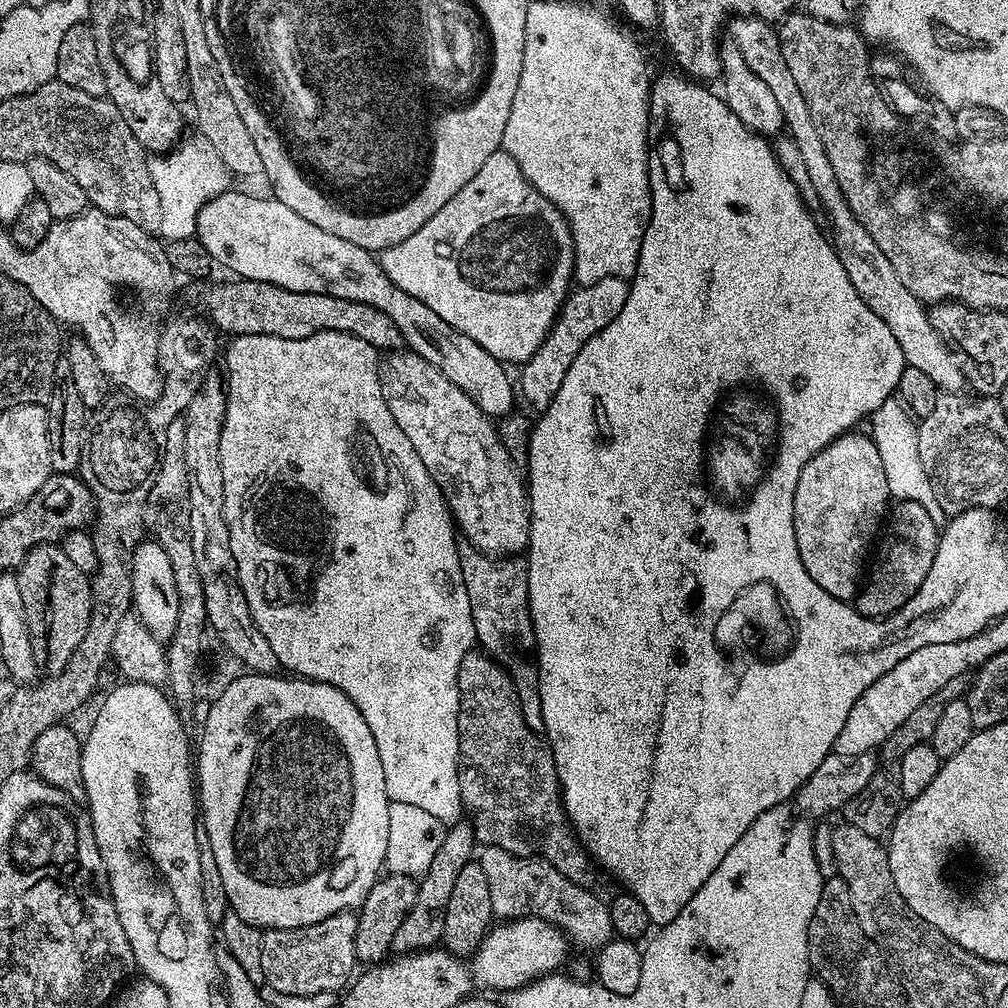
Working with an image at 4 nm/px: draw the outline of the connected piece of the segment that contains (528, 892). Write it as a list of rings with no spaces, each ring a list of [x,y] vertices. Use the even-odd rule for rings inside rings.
[[[484,846],[479,849],[478,863],[486,874],[486,882],[490,882],[490,906],[497,921],[533,916],[559,928],[575,947],[577,944],[580,948],[599,950],[613,939],[608,904],[600,901],[592,888],[570,882],[570,878],[566,878],[562,870],[554,870],[550,862],[539,856],[515,856],[501,848]]]

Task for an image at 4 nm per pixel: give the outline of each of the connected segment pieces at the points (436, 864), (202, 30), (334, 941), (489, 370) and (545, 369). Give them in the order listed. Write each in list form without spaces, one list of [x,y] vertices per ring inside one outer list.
[[[457,822],[445,831],[442,846],[438,846],[438,854],[434,854],[434,859],[430,862],[430,870],[426,870],[426,874],[419,877],[414,906],[410,906],[410,914],[402,918],[402,926],[398,926],[398,934],[394,934],[393,953],[418,952],[426,948],[437,947],[443,941],[446,906],[450,903],[454,881],[458,879],[462,866],[473,863],[474,849],[477,844],[476,832],[471,823]]]
[[[199,14],[193,15],[192,24],[181,23],[182,42],[186,48],[186,70],[188,71],[188,91],[190,105],[196,111],[196,120],[200,123],[199,135],[218,154],[218,158],[227,166],[229,173],[236,176],[260,176],[263,173],[262,158],[258,158],[258,148],[246,130],[238,109],[230,94],[226,92],[222,77],[218,72],[210,42],[206,42],[206,26]]]
[[[352,910],[339,912],[310,926],[267,929],[260,938],[264,984],[282,990],[282,994],[339,993],[349,983],[352,967],[358,964],[354,954],[355,933],[356,912]]]
[[[229,190],[218,194],[202,210],[196,219],[196,239],[210,250],[213,261],[224,268],[229,268],[231,275],[246,280],[270,282],[274,286],[282,286],[286,290],[305,292],[306,294],[330,294],[334,298],[346,298],[350,302],[366,302],[366,306],[374,306],[398,326],[404,344],[413,352],[417,352],[430,366],[438,366],[454,386],[476,403],[489,418],[503,418],[513,411],[512,392],[514,396],[514,380],[508,377],[509,369],[501,361],[494,359],[474,338],[466,338],[450,322],[442,322],[430,306],[418,302],[406,290],[398,290],[394,282],[380,268],[379,259],[373,253],[366,251],[362,246],[354,246],[354,242],[346,242],[346,238],[338,238],[327,230],[306,222],[299,214],[294,214],[290,206],[282,206],[282,202],[275,198],[263,200],[260,196],[247,196],[244,192]]]
[[[613,274],[610,278],[593,280],[587,286],[577,287],[569,291],[560,307],[560,314],[552,324],[550,334],[538,346],[538,350],[519,369],[518,392],[525,396],[536,410],[548,407],[549,402],[558,394],[558,386],[562,386],[562,378],[566,378],[566,370],[570,370],[570,362],[578,358],[578,350],[594,334],[601,332],[610,321],[626,306],[629,281],[623,275]]]

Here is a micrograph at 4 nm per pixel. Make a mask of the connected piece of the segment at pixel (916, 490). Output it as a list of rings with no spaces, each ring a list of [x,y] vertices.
[[[893,398],[882,402],[882,406],[878,406],[878,410],[872,412],[870,423],[872,423],[870,429],[872,441],[874,446],[878,446],[878,455],[882,457],[882,466],[886,469],[889,497],[897,501],[918,502],[926,506],[928,512],[939,513],[942,504],[918,454],[918,424],[913,415],[899,399]]]

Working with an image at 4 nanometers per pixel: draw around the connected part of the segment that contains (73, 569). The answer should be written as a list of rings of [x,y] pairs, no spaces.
[[[53,542],[52,568],[48,568],[48,584],[44,584],[44,588],[49,590],[49,602],[45,616],[48,641],[46,654],[42,659],[42,668],[43,671],[45,668],[45,673],[55,674],[66,670],[74,650],[78,650],[78,642],[82,642],[82,634],[86,634],[92,605],[92,581],[89,573],[78,570],[78,566],[74,566],[74,562],[66,558],[63,547]]]

